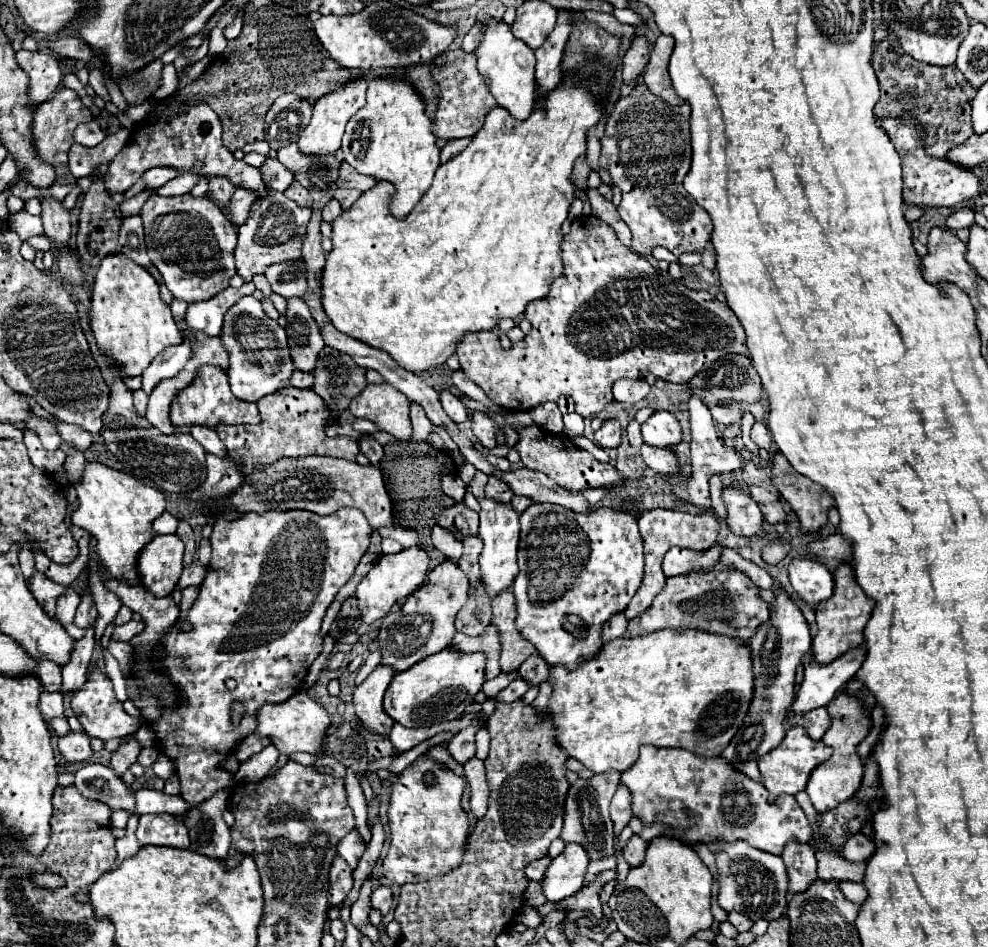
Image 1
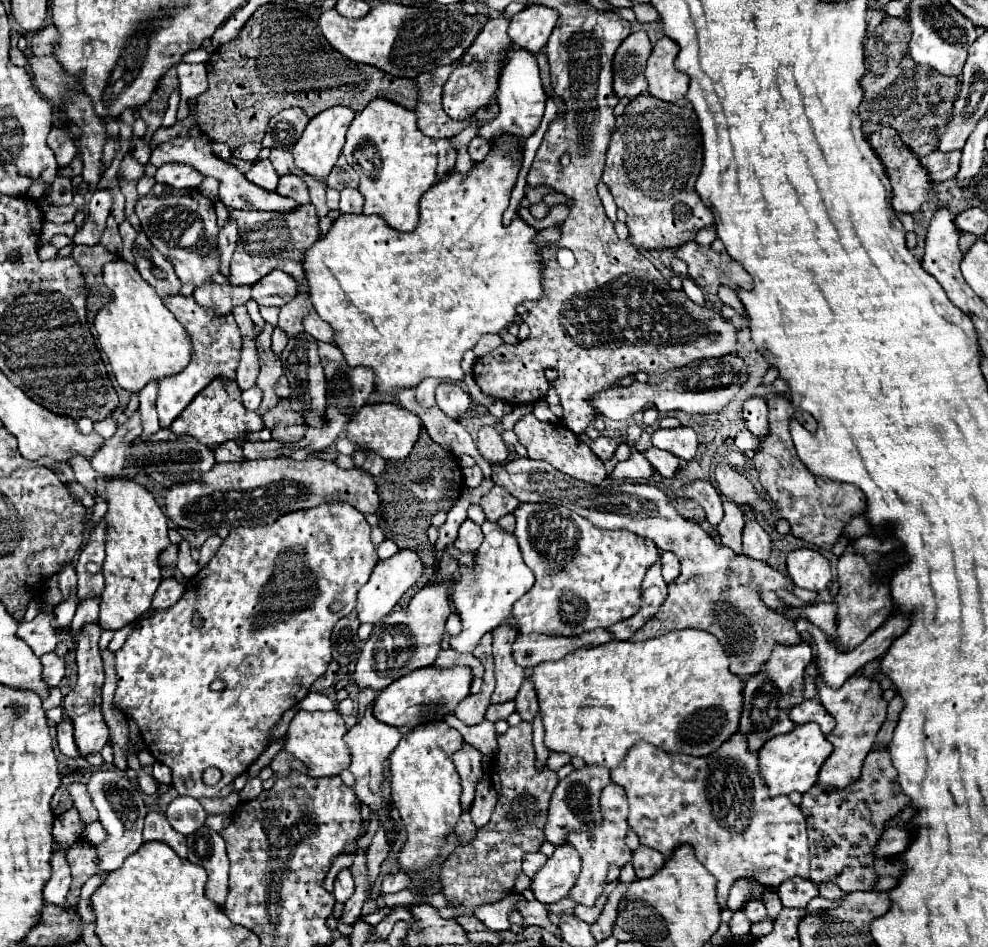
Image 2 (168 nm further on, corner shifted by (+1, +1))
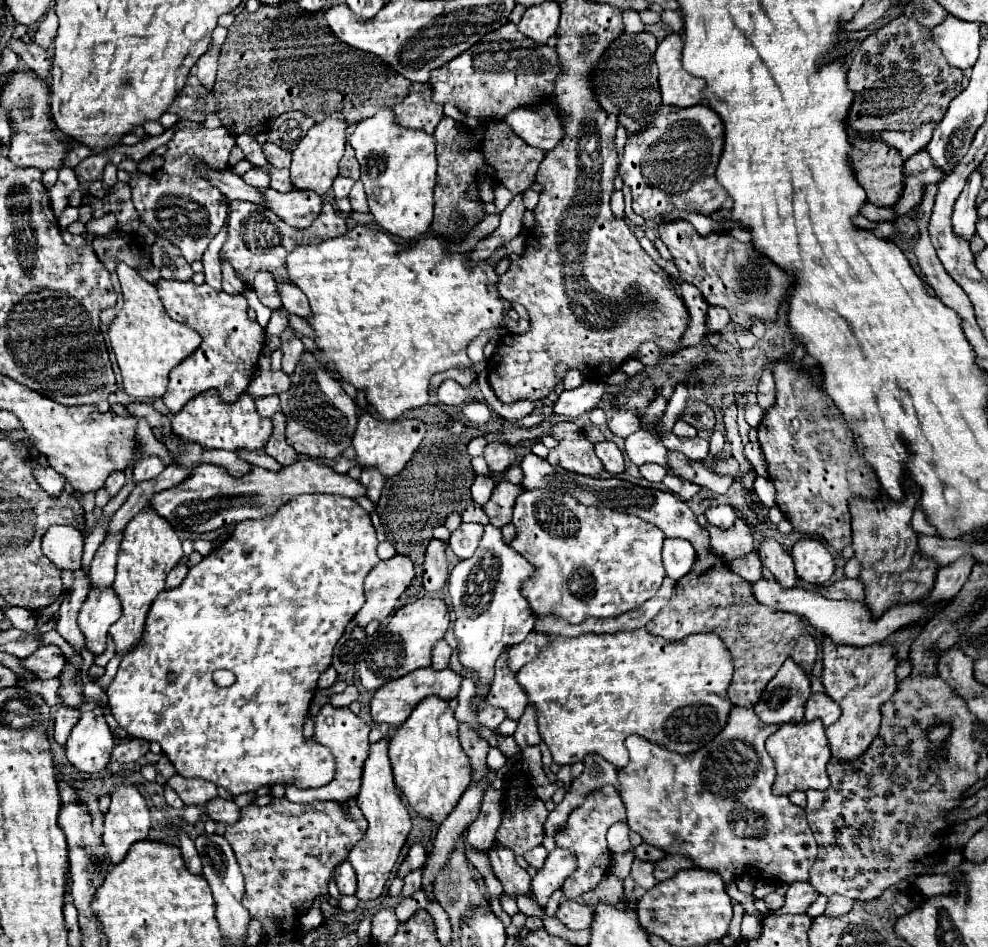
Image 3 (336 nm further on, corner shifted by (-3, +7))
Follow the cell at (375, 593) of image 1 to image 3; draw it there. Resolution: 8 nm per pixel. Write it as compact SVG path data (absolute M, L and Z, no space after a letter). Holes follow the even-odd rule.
M396 554L386 562L376 564L376 568L366 576L364 596L366 602L356 614L356 622L364 628L368 622L384 622L396 608L398 598L408 588L414 578L414 562L410 556Z

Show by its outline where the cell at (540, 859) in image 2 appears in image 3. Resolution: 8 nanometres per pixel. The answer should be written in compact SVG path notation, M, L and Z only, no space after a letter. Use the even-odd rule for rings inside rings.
M534 846L530 852L526 852L524 860L526 860L532 868L540 870L542 864L544 864L544 860L546 860L546 856L548 856L548 850L546 850L544 846Z

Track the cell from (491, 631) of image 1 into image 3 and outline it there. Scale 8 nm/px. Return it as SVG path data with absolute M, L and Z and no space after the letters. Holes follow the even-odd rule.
M442 640L442 644L438 644L438 648L434 650L432 668L434 668L434 670L442 670L442 668L446 668L448 662L450 662L450 656L452 656L452 650L450 650L450 646L446 644L446 640Z

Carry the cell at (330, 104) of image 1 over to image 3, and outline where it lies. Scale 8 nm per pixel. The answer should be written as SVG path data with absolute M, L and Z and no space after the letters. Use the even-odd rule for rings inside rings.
M330 112L322 122L314 124L306 136L298 142L296 150L292 152L292 180L294 186L300 190L312 190L316 194L326 194L338 174L338 162L344 154L344 144L346 144L346 128L348 122L342 116L342 112Z

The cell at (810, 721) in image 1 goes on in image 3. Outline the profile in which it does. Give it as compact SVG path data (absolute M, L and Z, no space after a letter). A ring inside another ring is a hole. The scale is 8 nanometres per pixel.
M822 692L822 694L812 694L812 696L806 700L806 704L804 704L804 714L806 714L804 718L806 718L808 722L820 718L820 720L824 722L824 726L830 726L830 724L834 724L834 722L838 720L840 708L838 708L838 704L836 704L834 700L830 700L830 698Z

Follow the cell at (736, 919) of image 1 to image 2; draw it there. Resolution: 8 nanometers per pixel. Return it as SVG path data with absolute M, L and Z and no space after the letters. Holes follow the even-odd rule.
M752 900L752 902L748 902L748 904L746 904L744 912L748 914L748 918L750 918L752 922L758 922L760 918L764 918L764 916L766 916L766 906L764 906L764 902L762 902L762 900Z

